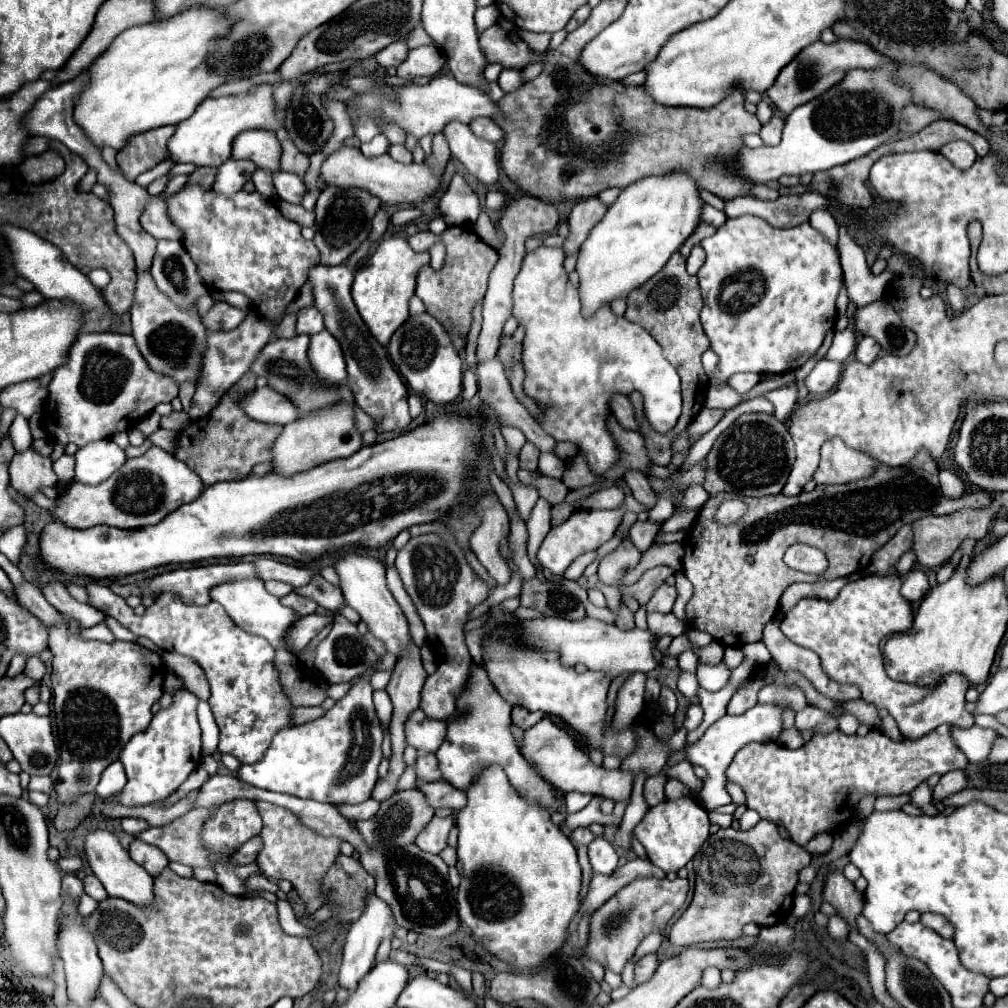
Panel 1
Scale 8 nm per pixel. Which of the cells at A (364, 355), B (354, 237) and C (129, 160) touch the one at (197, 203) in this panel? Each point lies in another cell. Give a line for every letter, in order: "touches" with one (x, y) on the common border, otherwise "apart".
A: touches (309, 269)
B: touches (318, 250)
C: apart

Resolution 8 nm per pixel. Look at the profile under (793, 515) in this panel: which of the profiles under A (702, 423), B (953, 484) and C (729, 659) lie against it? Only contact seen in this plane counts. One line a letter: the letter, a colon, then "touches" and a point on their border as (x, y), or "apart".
A: apart
B: touches (943, 491)
C: touches (734, 647)

